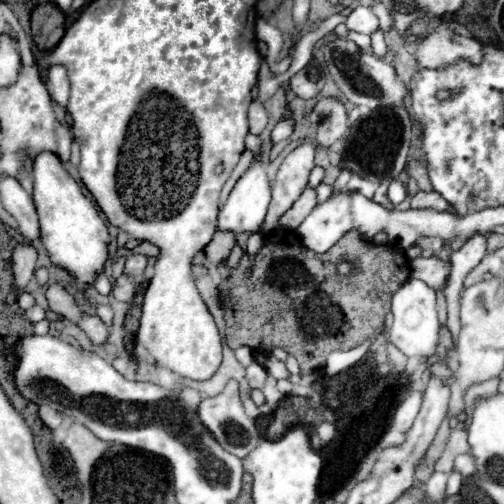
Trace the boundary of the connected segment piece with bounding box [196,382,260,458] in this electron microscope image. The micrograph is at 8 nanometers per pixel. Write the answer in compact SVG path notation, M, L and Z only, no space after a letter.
M230 382L222 394L218 394L214 398L204 398L200 402L196 414L198 414L198 420L202 422L202 426L214 436L214 440L224 450L228 450L230 454L234 454L238 458L244 458L250 450L254 450L258 440L260 440L260 434L258 434L256 426L254 426L254 422L244 412L244 406L240 402L240 392L238 392L236 382Z

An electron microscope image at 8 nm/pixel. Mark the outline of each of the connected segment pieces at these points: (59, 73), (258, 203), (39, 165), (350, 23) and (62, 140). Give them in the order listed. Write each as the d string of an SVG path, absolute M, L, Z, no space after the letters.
M50 66L48 92L50 92L52 100L56 100L60 106L68 104L70 84L68 84L68 76L66 76L66 68L64 66Z
M256 162L244 172L244 176L232 188L226 204L222 206L222 210L218 214L218 230L232 232L234 236L240 236L242 232L248 232L248 234L258 232L266 218L268 204L270 204L270 184L268 184L264 166L260 162Z
M40 152L34 156L32 180L32 198L38 210L42 232L40 240L48 250L50 260L74 274L80 286L88 286L96 278L96 274L104 270L104 262L108 258L110 234L106 230L106 224L102 222L94 202L82 194L78 182L66 172L64 164L54 152Z
M358 6L358 8L354 8L354 10L348 14L346 26L348 26L348 30L372 34L372 32L378 28L378 20L376 20L376 14L372 12L372 8L368 8L368 6Z
M60 124L56 128L56 138L58 138L58 150L60 150L56 154L60 154L62 156L62 162L66 162L68 160L68 154L70 154L70 144L72 144L72 132L70 132L70 128Z

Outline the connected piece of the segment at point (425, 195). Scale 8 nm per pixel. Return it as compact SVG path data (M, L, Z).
M418 190L412 196L412 208L436 208L436 210L450 210L450 204L438 192L424 192Z

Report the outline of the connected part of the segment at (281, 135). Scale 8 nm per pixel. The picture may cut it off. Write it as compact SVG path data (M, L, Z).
M286 112L284 118L282 118L282 120L274 126L274 130L272 130L272 136L270 136L272 144L276 144L276 142L280 142L280 140L286 140L286 138L292 134L292 126L294 126L294 122L292 122L290 114Z

